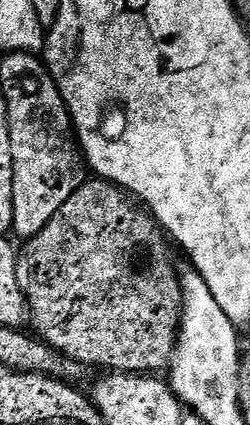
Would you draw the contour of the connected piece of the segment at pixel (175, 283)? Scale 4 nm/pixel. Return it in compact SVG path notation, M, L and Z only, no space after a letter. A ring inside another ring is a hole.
M87 179L67 200L65 207L61 207L61 211L57 211L57 215L53 215L53 219L45 223L42 231L24 245L27 246L21 249L21 284L24 293L27 294L29 321L32 326L35 324L34 332L51 348L68 357L70 361L79 362L80 366L100 365L101 368L107 369L103 371L155 375L160 372L158 369L166 370L170 366L171 359L175 355L175 343L179 339L179 323L183 316L181 273L178 268L175 270L175 261L171 258L173 245L168 234L160 229L158 221L146 208L140 207L124 190L109 181Z

